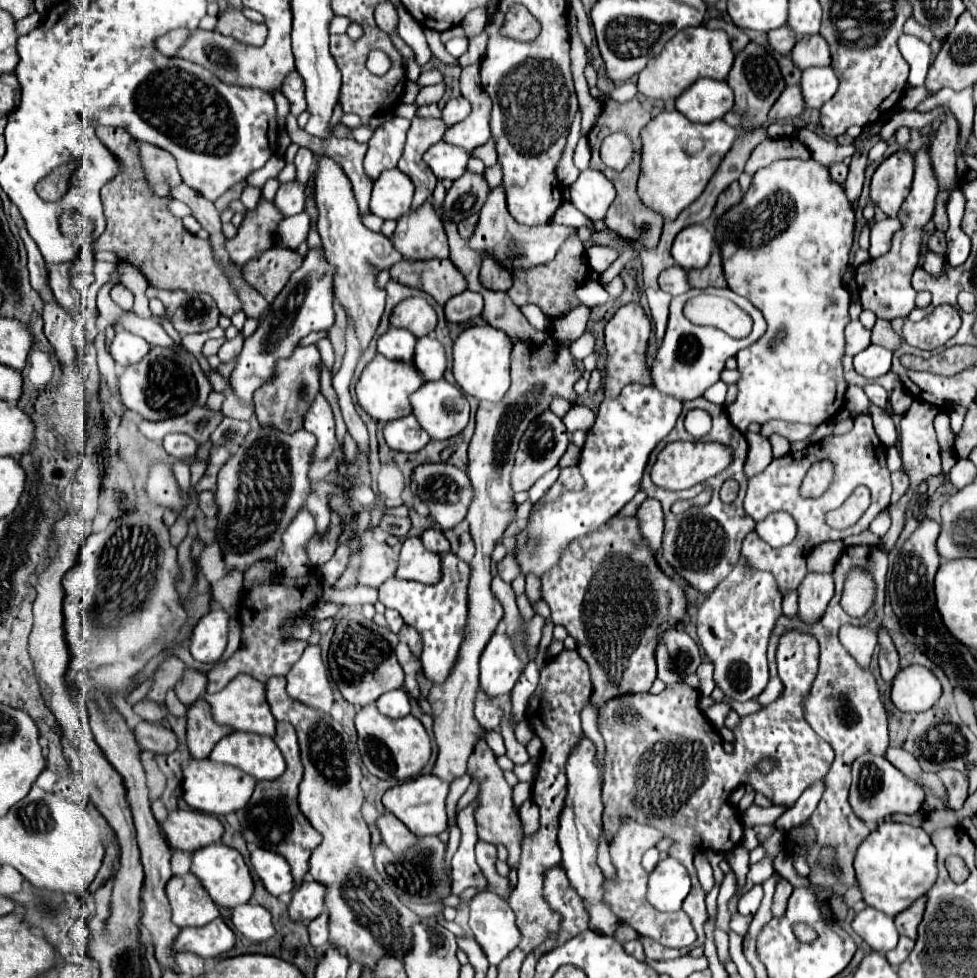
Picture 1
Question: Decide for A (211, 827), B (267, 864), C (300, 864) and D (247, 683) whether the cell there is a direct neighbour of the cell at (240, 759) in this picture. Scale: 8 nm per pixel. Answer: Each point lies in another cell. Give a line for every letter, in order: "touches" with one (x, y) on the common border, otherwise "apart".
A: apart
B: apart
C: touches (284, 759)
D: touches (254, 732)

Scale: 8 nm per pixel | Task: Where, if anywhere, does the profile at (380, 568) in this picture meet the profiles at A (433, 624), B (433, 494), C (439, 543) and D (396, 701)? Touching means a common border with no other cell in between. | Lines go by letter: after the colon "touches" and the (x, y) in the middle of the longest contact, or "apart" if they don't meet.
A: touches (386, 580)
B: apart
C: apart
D: apart

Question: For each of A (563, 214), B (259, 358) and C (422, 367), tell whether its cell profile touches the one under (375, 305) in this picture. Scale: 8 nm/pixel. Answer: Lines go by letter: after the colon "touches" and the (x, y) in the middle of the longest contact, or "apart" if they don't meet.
A: apart
B: touches (329, 264)
C: apart

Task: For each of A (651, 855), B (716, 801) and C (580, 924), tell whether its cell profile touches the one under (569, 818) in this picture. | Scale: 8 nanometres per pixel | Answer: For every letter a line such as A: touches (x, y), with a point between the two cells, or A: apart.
A: apart
B: touches (602, 810)
C: touches (576, 893)

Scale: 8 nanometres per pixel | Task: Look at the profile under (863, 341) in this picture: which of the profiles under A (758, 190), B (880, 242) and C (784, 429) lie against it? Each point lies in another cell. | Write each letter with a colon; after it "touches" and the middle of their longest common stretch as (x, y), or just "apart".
A: touches (844, 337)
B: apart
C: apart

